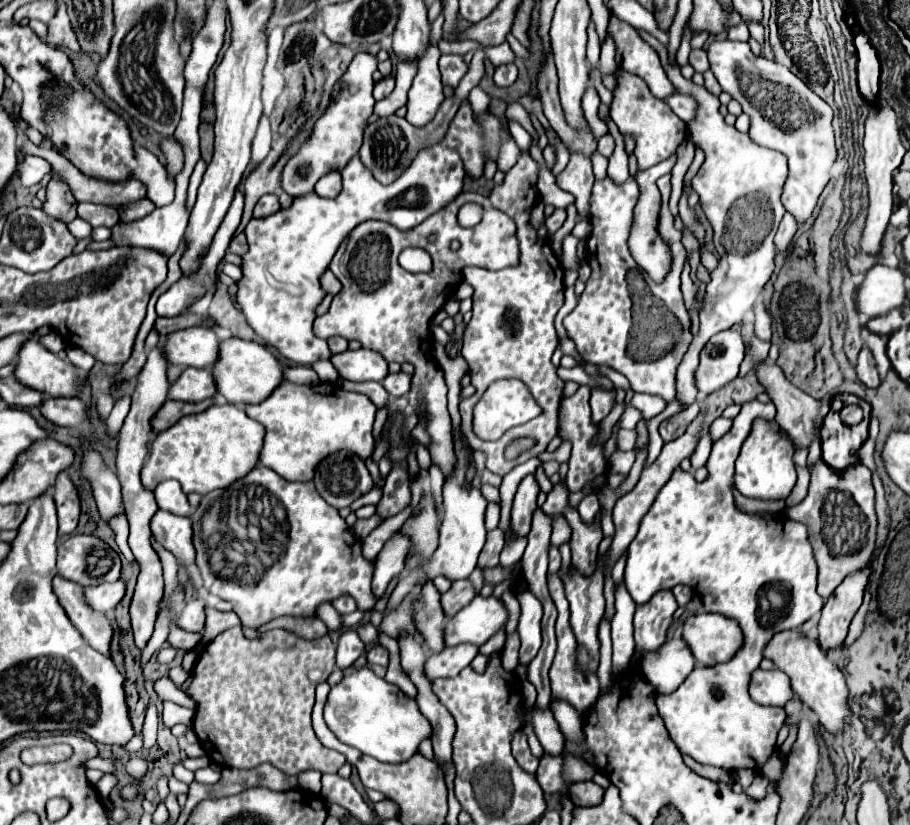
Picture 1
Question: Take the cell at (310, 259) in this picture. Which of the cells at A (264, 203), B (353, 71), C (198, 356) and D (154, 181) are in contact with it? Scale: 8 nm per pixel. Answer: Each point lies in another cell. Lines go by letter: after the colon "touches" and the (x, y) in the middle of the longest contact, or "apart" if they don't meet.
A: touches (267, 215)
B: touches (348, 161)
C: apart
D: apart

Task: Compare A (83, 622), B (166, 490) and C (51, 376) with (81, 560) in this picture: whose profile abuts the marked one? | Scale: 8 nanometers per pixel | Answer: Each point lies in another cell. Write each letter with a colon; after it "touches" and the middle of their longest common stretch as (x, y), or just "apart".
A: touches (69, 579)
B: apart
C: apart

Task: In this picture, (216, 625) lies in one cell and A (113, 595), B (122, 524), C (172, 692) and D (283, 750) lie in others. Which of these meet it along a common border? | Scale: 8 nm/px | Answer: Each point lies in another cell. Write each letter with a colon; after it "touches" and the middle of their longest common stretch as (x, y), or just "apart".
A: apart
B: apart
C: apart
D: touches (221, 632)

